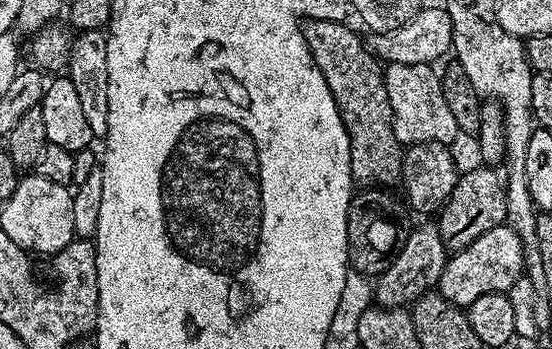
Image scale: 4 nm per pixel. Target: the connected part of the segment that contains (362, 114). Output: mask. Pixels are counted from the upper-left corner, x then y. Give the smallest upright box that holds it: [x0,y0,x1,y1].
[302,17,403,188]

